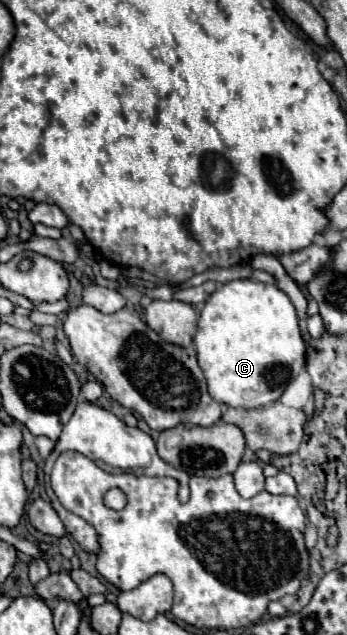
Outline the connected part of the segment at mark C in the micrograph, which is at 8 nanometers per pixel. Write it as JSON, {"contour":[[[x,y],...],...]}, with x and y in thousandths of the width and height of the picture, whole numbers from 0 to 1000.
{"contour":[[[686,439],[634,449],[594,474],[571,521],[559,528],[559,550],[571,556],[571,575],[599,600],[599,619],[617,631],[697,641],[697,644],[744,644],[778,638],[807,628],[824,606],[865,587],[876,578],[882,540],[865,528],[859,496],[830,471],[830,465],[795,449],[767,449],[726,439]]]}

